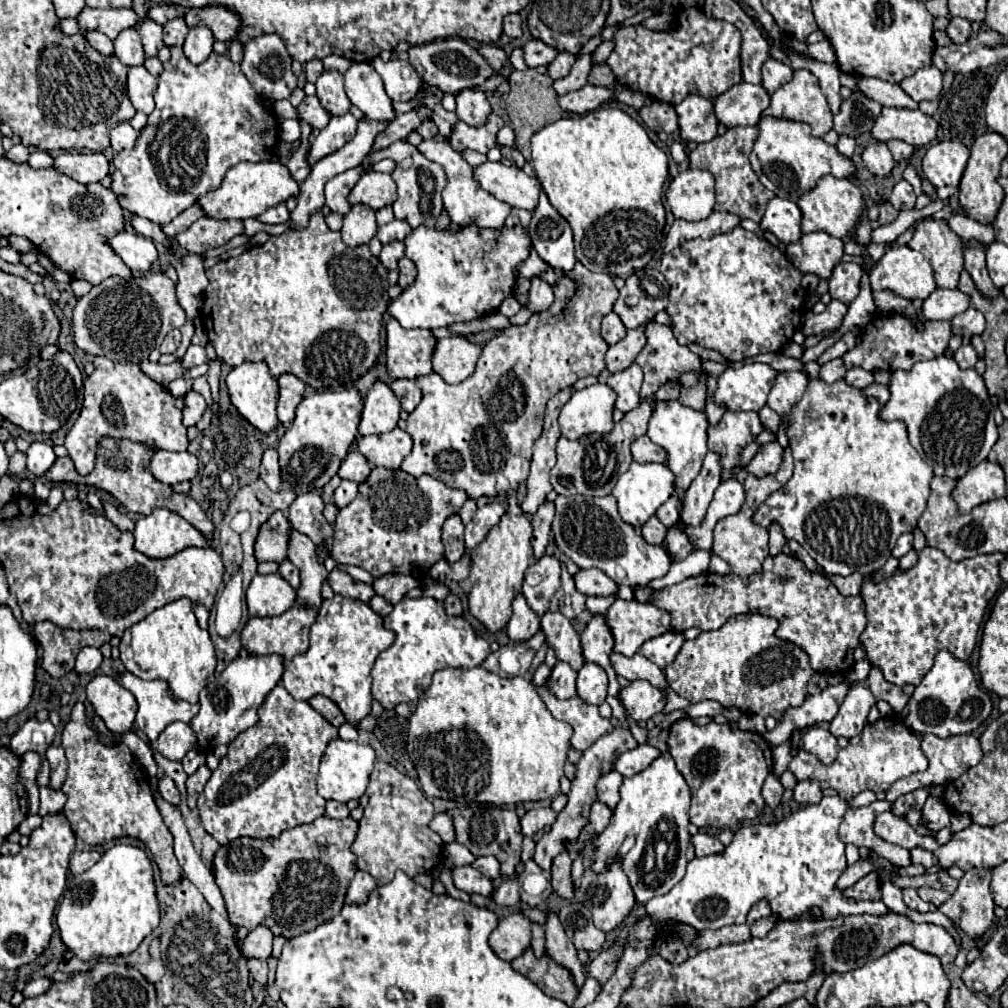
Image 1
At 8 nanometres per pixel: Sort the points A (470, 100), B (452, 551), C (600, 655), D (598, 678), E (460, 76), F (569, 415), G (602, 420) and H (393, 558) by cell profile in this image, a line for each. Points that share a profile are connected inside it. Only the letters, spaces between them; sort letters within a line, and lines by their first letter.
A
B
C
D
E
F G
H

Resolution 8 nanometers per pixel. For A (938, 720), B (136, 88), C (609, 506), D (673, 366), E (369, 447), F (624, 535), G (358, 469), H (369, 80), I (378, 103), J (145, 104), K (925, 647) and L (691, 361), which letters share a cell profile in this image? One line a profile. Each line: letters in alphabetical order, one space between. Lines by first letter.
A
B J
C F
D L
E
G
H I
K

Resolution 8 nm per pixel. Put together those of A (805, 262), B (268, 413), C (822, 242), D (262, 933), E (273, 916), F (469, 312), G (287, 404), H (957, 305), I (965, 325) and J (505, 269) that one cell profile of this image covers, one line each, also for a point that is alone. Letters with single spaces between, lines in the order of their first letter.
A C
B
D
E
F J
G
H
I

